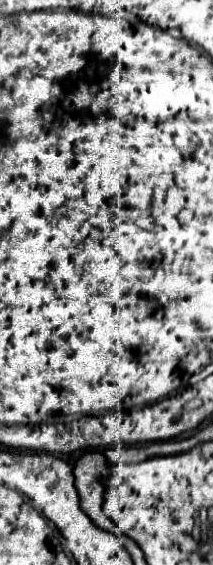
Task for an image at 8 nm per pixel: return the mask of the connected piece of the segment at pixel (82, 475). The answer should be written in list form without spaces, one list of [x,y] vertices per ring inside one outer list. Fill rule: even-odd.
[[[100,452],[84,454],[74,468],[80,508],[86,514],[90,512],[90,516],[92,516],[92,510],[88,510],[88,506],[100,508],[104,502],[106,476],[108,476],[108,460]]]

